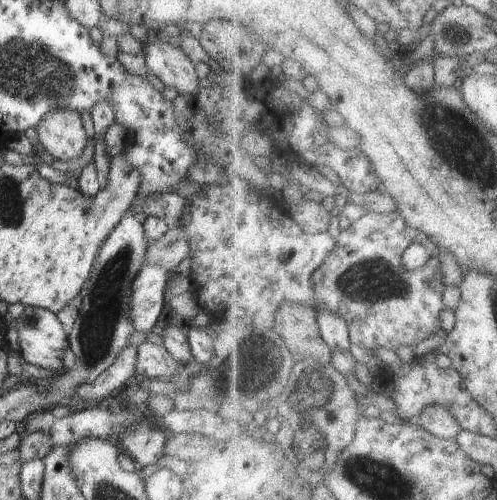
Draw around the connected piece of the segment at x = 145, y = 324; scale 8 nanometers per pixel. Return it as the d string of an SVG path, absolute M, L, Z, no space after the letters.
M144 265L137 273L137 277L133 279L133 283L131 283L131 301L127 305L131 305L129 307L129 317L131 317L131 323L133 323L135 331L147 334L156 331L155 323L159 321L159 317L163 313L163 307L165 307L165 286L170 283L170 274L171 272L167 271L165 267Z

